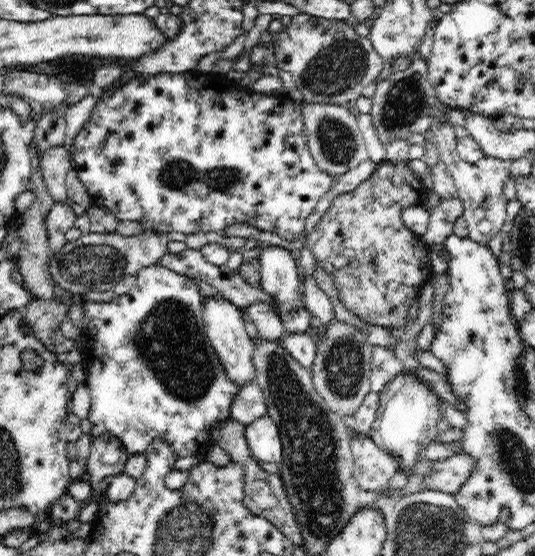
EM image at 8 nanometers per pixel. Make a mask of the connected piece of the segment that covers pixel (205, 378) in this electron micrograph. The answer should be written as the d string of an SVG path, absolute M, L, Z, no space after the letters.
M158 263L149 267L141 268L136 274L136 281L126 295L116 296L108 302L87 302L85 301L82 307L84 308L84 319L87 328L82 335L85 339L86 349L82 352L82 360L87 366L86 387L91 394L91 409L89 410L89 423L91 428L88 433L90 440L93 442L97 437L108 435L116 437L122 445L122 450L129 456L144 455L149 443L153 438L159 437L169 442L171 450L175 453L175 457L187 457L187 455L203 454L211 443L208 440L208 431L217 422L230 419L228 417L228 405L233 399L239 388L229 381L225 375L223 366L220 365L217 354L212 348L212 345L205 337L204 332L204 317L203 305L204 298L201 296L201 288L199 287L199 279L187 276L181 273L175 273L166 267L161 267Z

